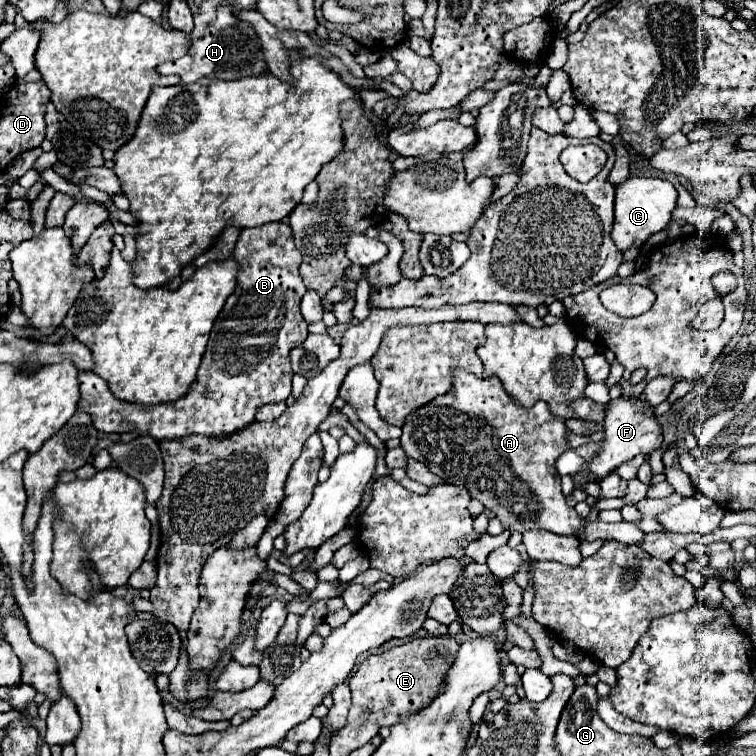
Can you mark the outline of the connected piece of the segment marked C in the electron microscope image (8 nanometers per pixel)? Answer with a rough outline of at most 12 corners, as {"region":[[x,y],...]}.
{"region":[[629,177],[615,191],[611,239],[639,249],[669,225],[671,181]]}

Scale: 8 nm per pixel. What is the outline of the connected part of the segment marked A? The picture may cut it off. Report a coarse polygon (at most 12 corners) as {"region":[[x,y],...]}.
{"region":[[457,371],[401,447],[507,531],[643,543],[587,525],[555,461],[565,421]]}

